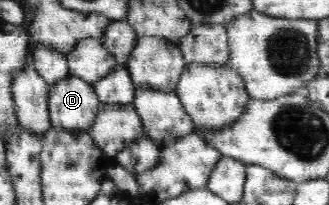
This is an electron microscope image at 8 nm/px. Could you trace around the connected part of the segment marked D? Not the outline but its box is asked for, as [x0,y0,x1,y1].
[48,76,102,132]

